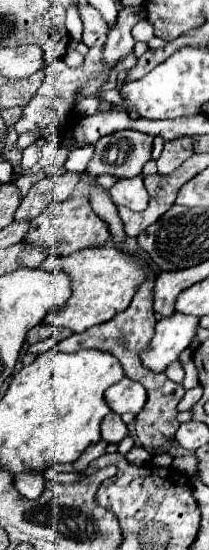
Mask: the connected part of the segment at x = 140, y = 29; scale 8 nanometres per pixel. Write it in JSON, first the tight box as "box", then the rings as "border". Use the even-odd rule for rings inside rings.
{"box":[132,19,156,43],"border":[[[144,19],[144,21],[140,21],[140,23],[134,25],[132,35],[134,35],[136,41],[144,41],[144,43],[148,43],[150,39],[156,37],[156,35],[154,35],[154,25],[152,25],[148,19]]]}

